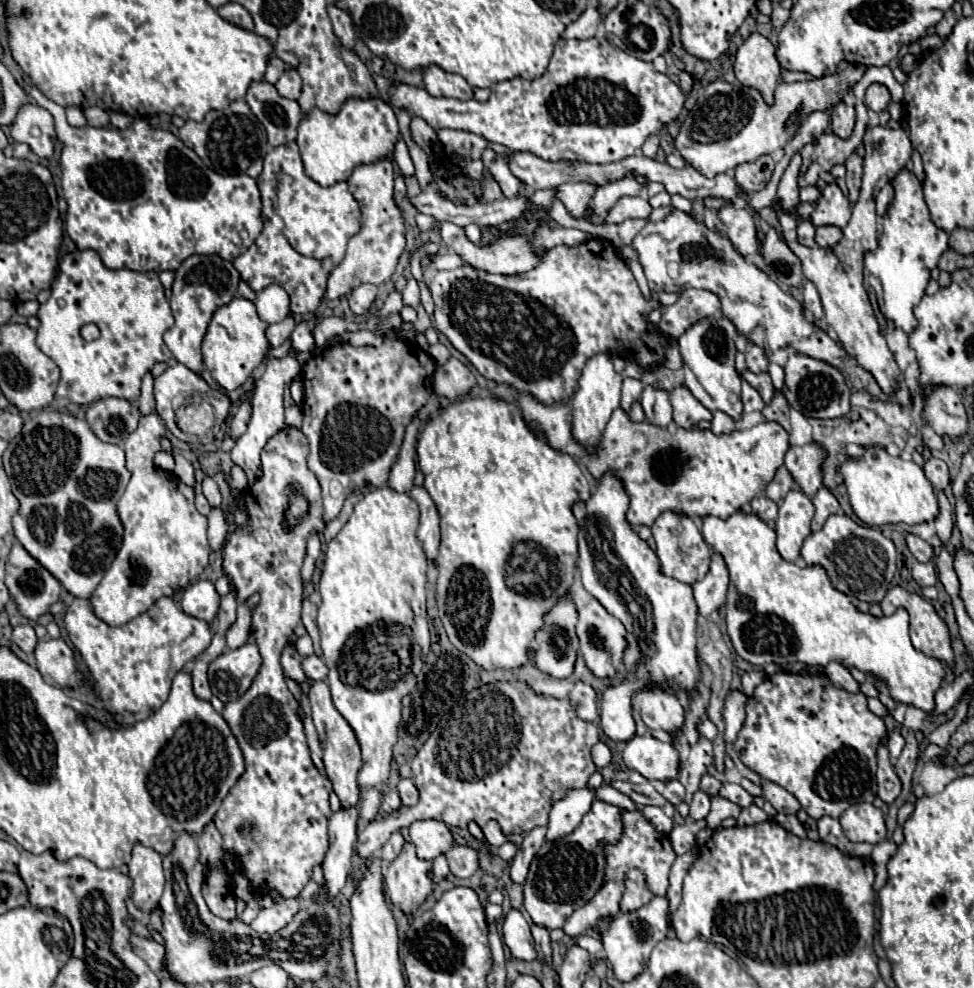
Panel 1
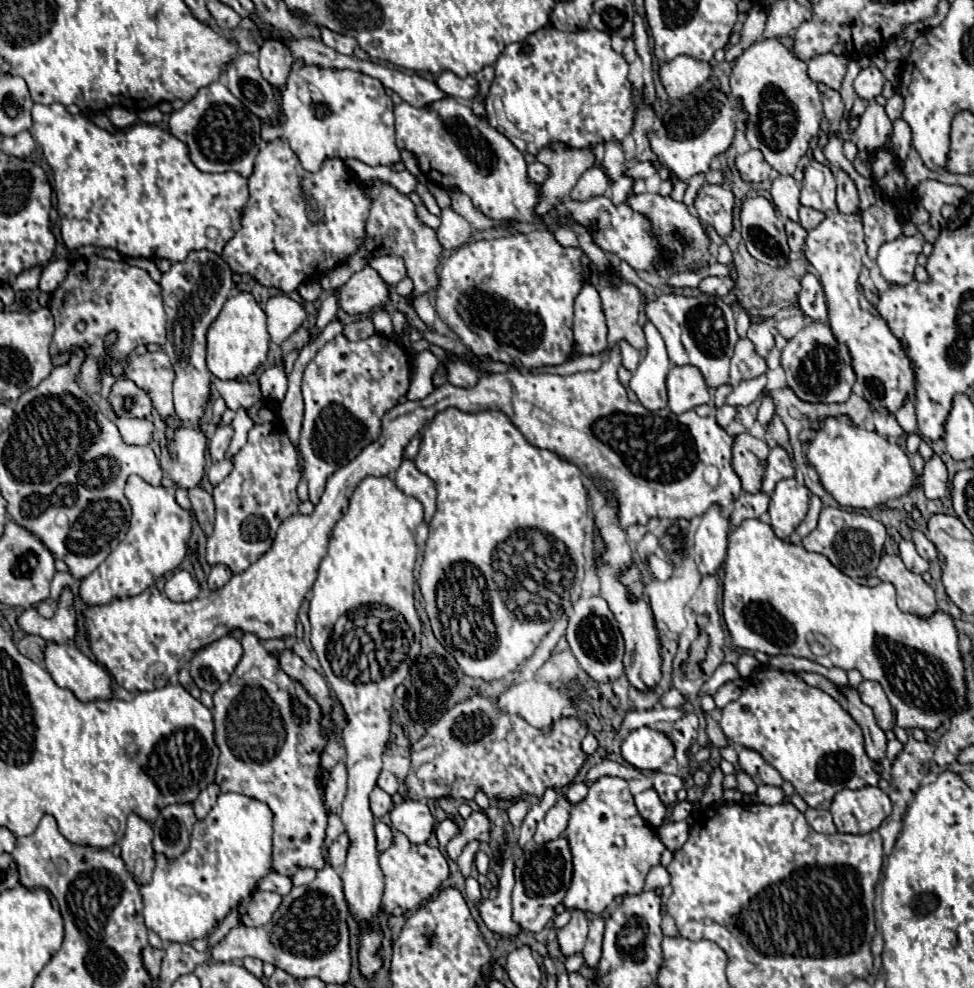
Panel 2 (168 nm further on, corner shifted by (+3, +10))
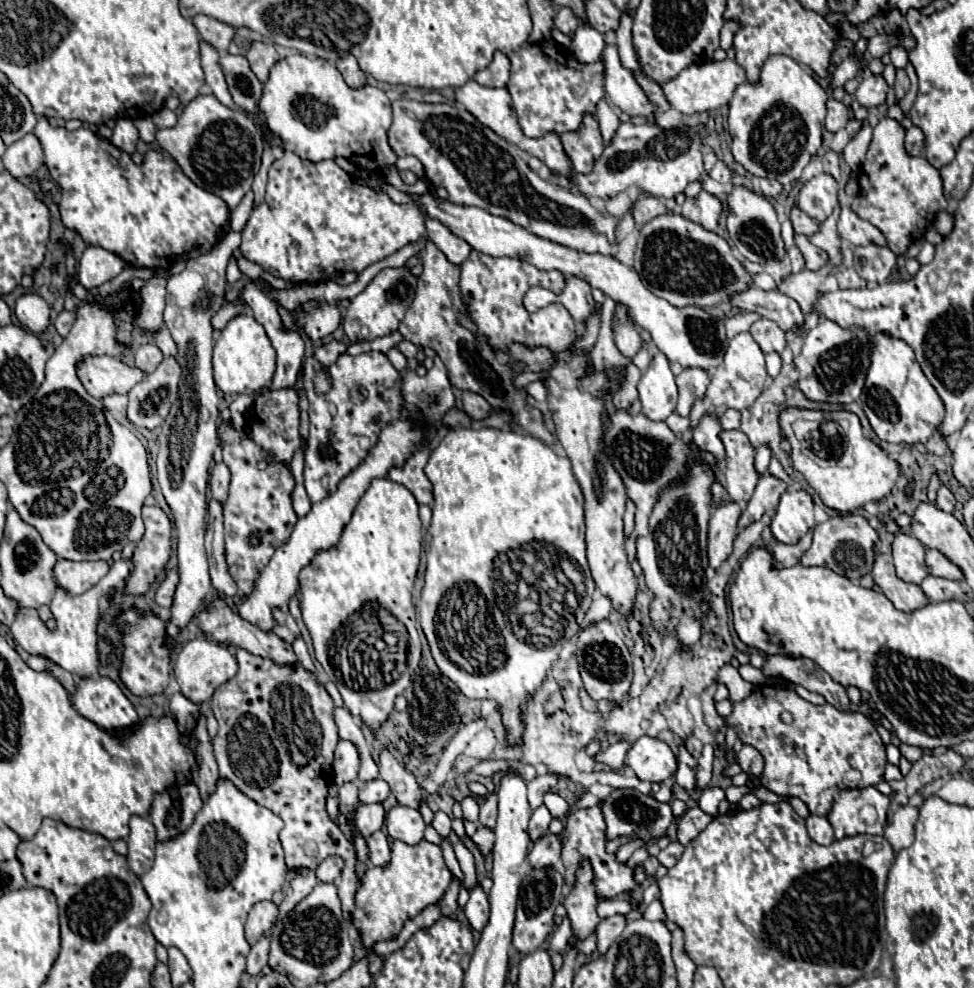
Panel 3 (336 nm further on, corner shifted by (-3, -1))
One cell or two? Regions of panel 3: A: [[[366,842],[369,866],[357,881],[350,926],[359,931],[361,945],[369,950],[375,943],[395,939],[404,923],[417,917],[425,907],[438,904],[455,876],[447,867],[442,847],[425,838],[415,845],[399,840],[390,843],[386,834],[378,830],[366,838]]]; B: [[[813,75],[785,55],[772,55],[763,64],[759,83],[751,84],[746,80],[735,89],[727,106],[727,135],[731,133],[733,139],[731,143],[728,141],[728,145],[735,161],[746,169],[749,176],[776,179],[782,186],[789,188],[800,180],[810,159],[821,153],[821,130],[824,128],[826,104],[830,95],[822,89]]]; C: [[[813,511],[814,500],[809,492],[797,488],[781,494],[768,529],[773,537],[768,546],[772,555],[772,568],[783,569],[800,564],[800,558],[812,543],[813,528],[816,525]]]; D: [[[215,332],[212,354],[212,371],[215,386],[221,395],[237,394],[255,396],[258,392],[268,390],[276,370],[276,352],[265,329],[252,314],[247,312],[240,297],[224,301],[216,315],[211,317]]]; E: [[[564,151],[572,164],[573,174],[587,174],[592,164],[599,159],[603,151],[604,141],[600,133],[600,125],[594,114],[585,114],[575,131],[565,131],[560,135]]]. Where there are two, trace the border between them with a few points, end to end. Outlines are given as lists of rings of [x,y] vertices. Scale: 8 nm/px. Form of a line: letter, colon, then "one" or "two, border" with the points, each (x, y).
A: two, border (390, 843), (390, 858), (382, 865), (369, 865)
B: one
C: two, border (812, 529), (790, 545), (785, 542), (773, 541)
D: two, border (246, 311), (237, 314), (220, 331), (215, 333)
E: one

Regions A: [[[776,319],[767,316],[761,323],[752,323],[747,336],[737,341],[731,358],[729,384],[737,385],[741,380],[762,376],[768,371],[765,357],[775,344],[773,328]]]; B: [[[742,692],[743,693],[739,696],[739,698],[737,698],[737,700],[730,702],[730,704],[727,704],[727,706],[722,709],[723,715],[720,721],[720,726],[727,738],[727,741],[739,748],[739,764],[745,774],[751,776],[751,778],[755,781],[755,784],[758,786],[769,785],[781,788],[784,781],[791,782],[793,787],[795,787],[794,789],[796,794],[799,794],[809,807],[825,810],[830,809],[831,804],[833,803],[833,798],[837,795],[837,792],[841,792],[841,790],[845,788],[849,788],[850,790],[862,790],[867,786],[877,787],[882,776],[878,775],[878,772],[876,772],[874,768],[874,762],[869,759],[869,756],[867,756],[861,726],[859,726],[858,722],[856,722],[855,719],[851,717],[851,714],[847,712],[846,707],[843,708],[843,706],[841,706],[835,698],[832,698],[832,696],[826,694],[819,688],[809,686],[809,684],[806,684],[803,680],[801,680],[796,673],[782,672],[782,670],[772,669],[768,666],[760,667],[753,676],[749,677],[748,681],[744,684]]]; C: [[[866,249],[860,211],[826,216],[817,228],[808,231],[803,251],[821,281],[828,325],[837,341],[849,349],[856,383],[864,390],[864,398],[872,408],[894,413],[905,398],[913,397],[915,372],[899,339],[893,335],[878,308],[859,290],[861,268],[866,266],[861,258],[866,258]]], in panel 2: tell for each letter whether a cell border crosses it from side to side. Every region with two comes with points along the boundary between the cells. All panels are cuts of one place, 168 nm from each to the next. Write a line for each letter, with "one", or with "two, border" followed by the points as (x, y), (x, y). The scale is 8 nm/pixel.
A: two, border (746, 336), (753, 345), (753, 349), (764, 358)
B: two, border (739, 748), (747, 747), (754, 749), (781, 776), (783, 781)
C: one

